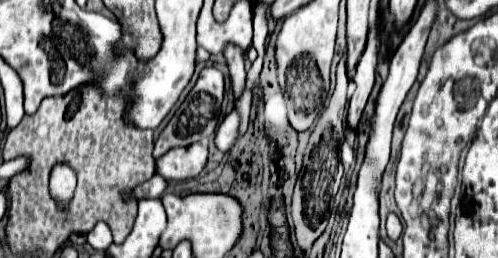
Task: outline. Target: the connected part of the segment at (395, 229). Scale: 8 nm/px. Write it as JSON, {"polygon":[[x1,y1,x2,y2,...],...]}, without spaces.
{"polygon":[[391,213,387,217,387,235,389,235,389,239,391,241,395,241,395,239,399,239,403,233,403,222,400,217,397,217,395,213]]}

